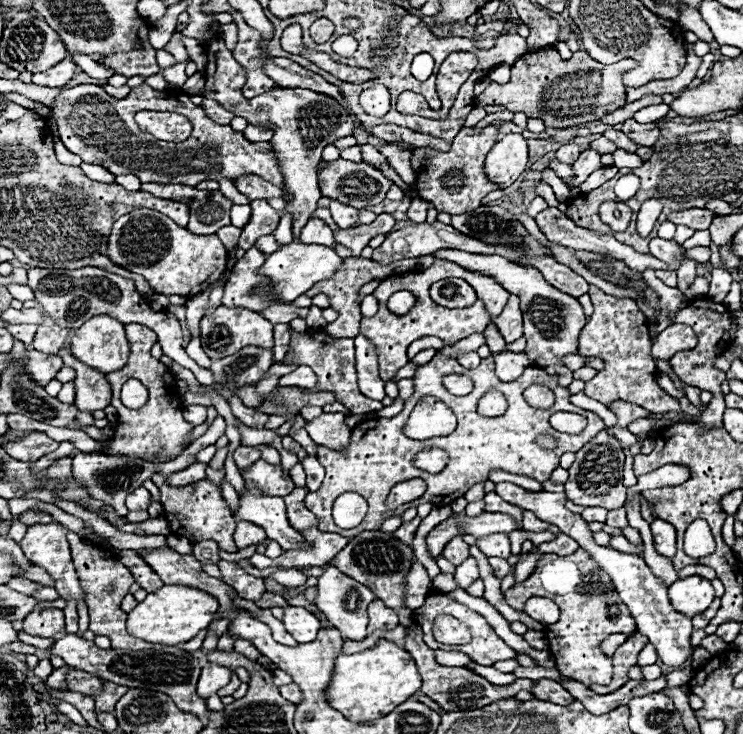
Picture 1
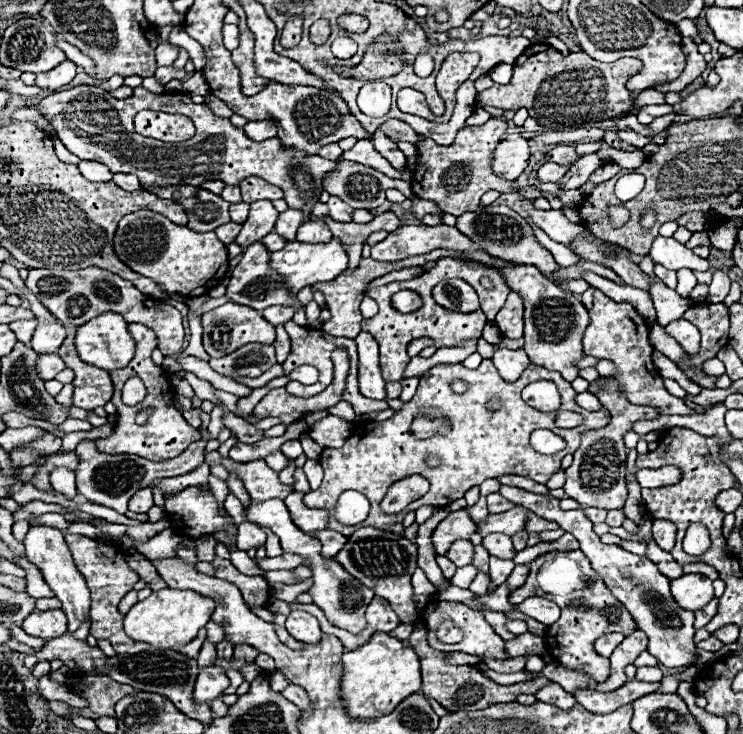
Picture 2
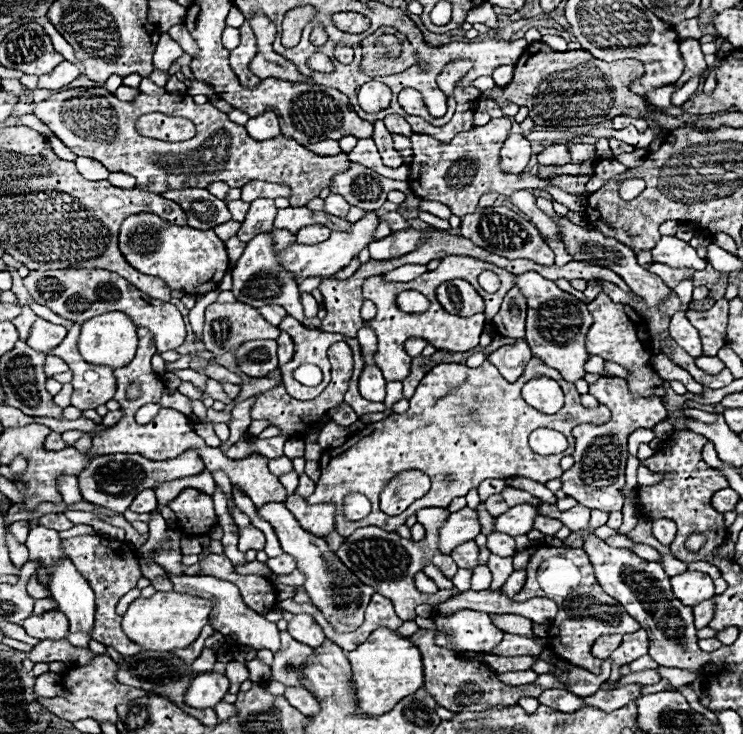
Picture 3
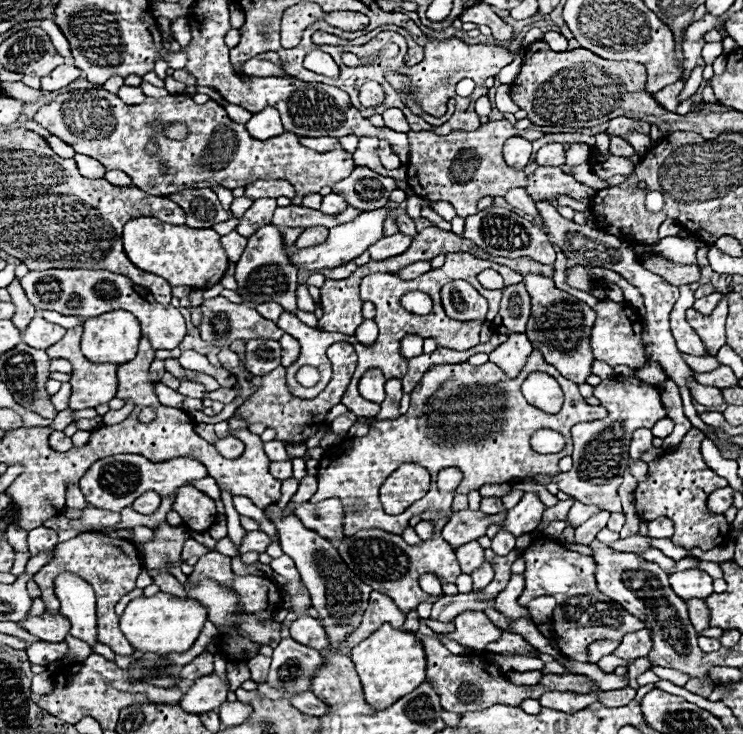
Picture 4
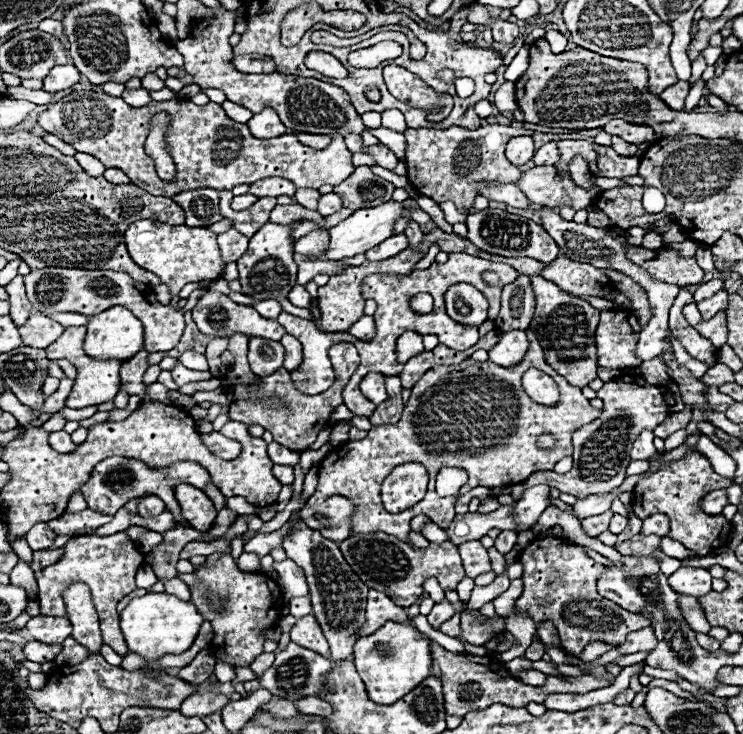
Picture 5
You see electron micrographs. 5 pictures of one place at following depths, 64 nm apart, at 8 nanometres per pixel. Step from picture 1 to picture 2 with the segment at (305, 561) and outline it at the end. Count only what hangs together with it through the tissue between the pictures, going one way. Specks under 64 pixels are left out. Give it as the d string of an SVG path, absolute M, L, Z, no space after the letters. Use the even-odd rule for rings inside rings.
M322 530L322 532L316 532L314 536L322 540L322 556L336 556L338 550L342 550L342 546L346 544L346 536L334 530ZM284 552L282 556L276 556L274 558L265 557L264 560L256 560L256 562L258 562L258 566L262 570L294 570L296 566L302 564L302 558Z

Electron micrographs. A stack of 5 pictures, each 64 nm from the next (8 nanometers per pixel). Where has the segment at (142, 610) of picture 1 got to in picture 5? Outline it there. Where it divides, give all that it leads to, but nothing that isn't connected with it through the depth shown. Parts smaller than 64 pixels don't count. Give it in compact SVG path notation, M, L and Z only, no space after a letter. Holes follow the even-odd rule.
M150 592L142 598L134 598L120 614L120 626L128 650L144 660L156 660L166 654L186 652L192 646L194 638L198 636L202 622L204 618L198 614L194 604L182 602L164 592Z

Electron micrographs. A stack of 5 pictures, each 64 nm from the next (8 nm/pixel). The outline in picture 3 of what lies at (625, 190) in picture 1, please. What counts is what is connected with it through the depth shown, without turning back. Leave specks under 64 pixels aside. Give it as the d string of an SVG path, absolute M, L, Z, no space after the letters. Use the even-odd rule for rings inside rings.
M632 178L632 179L630 179L630 180L626 180L626 181L624 181L624 190L626 190L626 192L628 192L628 193L620 193L620 187L619 187L619 194L620 194L620 197L621 197L622 199L624 199L624 200L632 200L632 199L634 199L636 196L638 196L638 195L645 189L645 186L646 186L645 181L642 180L642 179L639 179L639 178Z

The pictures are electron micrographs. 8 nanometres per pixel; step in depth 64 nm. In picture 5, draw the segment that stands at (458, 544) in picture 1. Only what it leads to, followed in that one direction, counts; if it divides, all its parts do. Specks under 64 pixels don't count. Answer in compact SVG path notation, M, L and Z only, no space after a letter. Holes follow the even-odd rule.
M470 540L460 548L460 556L462 556L462 564L466 570L468 578L476 578L480 574L486 574L492 570L490 558L488 558L488 550L478 542L478 540Z

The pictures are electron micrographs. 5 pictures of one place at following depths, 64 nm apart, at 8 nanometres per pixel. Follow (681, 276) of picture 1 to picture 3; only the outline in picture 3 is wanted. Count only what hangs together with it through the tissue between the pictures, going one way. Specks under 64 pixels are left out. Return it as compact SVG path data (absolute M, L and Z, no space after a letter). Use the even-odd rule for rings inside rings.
M684 280L682 284L678 284L678 288L674 288L674 292L678 294L682 306L688 306L692 302L692 280Z

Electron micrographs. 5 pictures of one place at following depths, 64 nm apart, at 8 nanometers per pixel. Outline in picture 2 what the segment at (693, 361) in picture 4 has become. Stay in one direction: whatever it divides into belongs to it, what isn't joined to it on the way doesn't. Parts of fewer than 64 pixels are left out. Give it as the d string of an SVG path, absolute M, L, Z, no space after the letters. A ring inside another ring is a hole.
M717 357L712 358L712 360L706 360L706 362L702 364L702 368L704 368L704 372L710 374L710 376L720 376L726 371L723 362Z

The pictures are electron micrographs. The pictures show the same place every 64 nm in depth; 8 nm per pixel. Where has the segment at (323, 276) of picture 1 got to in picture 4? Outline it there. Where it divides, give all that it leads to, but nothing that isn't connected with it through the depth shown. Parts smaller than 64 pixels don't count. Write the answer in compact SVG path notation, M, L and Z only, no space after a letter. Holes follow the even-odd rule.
M378 208L378 210L364 210L360 212L352 222L346 224L338 224L334 228L330 228L330 236L326 240L326 244L320 244L318 248L304 248L304 250L294 250L290 254L290 262L300 266L306 266L308 270L316 270L316 268L336 268L340 264L346 264L350 260L354 260L356 256L360 256L362 252L366 252L372 244L376 244L380 238L384 238L384 220L388 218L390 208Z

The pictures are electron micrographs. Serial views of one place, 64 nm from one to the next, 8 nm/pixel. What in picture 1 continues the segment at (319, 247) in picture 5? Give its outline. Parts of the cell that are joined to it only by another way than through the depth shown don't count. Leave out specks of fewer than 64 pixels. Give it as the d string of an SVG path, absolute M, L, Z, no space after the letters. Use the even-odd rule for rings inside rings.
M310 218L300 232L304 244L334 244L334 234L330 226L318 218Z

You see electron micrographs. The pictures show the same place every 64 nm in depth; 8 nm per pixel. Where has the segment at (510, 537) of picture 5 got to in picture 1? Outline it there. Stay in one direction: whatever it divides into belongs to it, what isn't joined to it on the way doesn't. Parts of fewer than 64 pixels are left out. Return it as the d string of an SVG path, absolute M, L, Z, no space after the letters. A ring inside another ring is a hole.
M496 532L496 534L490 534L490 536L484 536L484 538L478 538L476 546L486 554L486 556L496 556L496 558L508 558L512 552L510 552L510 540L506 534L502 532Z

